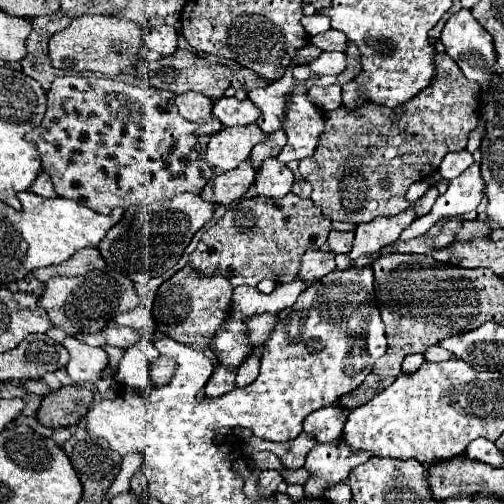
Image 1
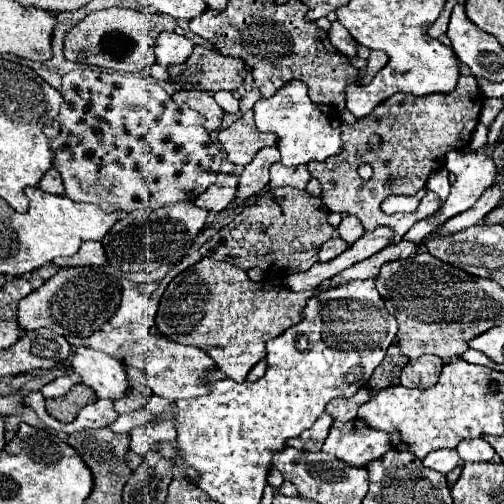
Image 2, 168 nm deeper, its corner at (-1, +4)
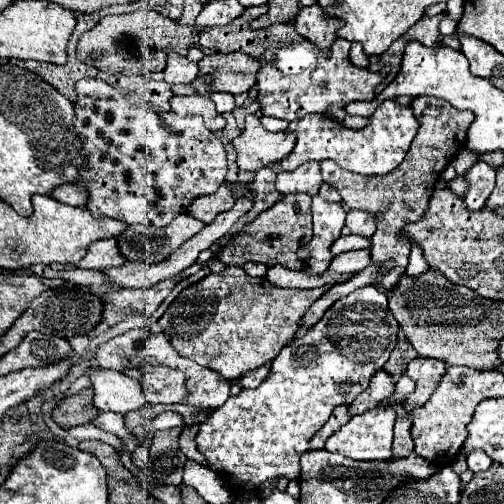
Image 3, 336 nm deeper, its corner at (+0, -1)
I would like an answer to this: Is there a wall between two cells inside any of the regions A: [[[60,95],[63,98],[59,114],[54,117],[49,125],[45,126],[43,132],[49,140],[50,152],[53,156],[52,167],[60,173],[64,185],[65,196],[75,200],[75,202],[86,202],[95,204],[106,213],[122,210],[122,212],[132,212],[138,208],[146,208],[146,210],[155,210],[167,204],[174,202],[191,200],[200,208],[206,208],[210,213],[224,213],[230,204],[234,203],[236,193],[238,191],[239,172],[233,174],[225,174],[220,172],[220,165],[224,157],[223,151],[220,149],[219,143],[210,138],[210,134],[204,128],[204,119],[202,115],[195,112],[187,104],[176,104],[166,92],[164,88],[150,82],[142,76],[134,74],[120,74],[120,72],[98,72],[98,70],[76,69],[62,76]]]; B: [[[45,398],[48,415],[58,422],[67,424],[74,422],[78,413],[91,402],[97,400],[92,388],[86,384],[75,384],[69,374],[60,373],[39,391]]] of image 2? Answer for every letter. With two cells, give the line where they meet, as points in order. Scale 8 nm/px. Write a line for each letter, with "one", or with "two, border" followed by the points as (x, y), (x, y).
A: two, border (219, 171), (214, 182), (192, 200)
B: two, border (75, 384), (63, 395), (45, 399)

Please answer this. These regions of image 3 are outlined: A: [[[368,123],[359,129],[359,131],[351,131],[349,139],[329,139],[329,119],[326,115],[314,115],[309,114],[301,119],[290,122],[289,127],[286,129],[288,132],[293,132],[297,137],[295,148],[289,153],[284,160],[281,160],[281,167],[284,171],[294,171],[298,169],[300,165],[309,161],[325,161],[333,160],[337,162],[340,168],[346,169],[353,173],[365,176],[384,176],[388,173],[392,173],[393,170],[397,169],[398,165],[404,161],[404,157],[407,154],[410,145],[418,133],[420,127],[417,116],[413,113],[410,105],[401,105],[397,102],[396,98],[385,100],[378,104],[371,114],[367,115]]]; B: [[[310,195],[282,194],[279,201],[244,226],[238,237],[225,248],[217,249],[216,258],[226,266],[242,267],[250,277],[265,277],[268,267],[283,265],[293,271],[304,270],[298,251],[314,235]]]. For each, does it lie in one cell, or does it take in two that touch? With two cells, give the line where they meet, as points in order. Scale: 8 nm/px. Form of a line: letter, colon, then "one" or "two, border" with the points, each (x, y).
A: one
B: two, border (240, 266), (252, 260), (262, 262), (267, 267)

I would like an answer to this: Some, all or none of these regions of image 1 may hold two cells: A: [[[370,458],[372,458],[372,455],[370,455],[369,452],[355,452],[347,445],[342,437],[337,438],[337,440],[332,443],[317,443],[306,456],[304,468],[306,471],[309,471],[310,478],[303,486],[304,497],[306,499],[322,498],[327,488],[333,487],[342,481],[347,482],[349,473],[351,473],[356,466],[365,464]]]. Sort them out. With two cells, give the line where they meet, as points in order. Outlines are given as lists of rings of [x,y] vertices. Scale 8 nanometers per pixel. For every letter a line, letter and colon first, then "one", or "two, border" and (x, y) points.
A: one

